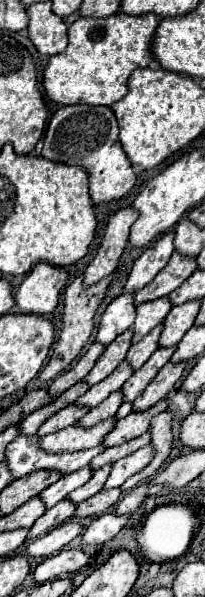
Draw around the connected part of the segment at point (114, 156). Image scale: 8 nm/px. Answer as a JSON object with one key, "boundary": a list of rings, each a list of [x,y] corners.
{"boundary":[[[69,105],[61,107],[53,113],[47,123],[45,137],[43,137],[43,157],[65,163],[65,165],[79,165],[89,175],[89,195],[91,201],[107,203],[121,199],[129,189],[135,185],[133,167],[119,143],[119,127],[111,107],[91,107],[91,105]]]}

